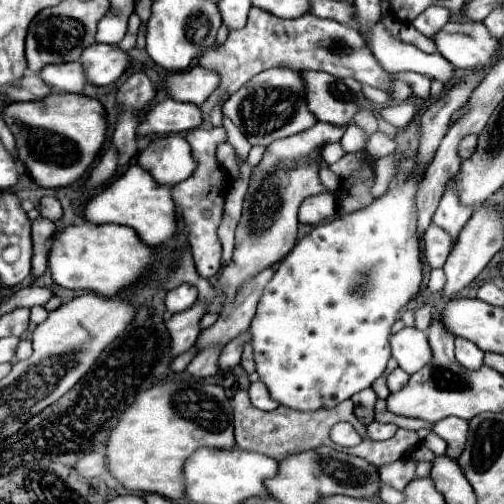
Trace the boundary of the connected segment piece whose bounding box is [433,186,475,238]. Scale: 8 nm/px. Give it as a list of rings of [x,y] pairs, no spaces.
[[[453,186],[443,194],[439,208],[433,216],[433,222],[437,226],[441,226],[443,230],[447,230],[453,238],[457,238],[457,234],[461,232],[461,228],[467,224],[467,220],[471,218],[471,214],[475,212],[473,206],[463,206],[453,190]]]

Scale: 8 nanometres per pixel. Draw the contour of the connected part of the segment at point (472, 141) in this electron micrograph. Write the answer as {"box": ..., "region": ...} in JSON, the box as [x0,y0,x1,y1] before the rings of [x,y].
{"box":[459,134,477,158],"region":[[[477,134],[465,136],[463,142],[461,142],[461,146],[459,146],[459,154],[461,154],[461,158],[469,158],[469,154],[473,154],[475,146],[477,146]]]}

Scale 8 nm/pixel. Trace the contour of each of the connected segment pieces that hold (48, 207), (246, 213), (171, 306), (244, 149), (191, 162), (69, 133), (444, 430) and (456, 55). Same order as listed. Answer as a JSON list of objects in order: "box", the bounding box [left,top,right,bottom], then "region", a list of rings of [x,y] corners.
[{"box":[39,196,63,222],"region":[[[45,196],[45,198],[41,198],[39,210],[41,210],[41,216],[43,216],[43,218],[49,218],[51,222],[57,222],[57,220],[63,216],[61,204],[59,204],[59,200],[57,200],[55,196]]]},{"box":[215,122,347,302],"region":[[[317,122],[301,134],[277,140],[267,146],[261,162],[253,168],[253,178],[245,196],[243,216],[235,232],[233,260],[221,270],[215,290],[223,292],[223,300],[231,302],[237,290],[255,278],[261,270],[281,262],[297,240],[297,212],[307,196],[325,192],[319,182],[319,148],[329,142],[339,142],[347,126],[329,126]]]},{"box":[165,284,197,314],"region":[[[181,284],[179,288],[169,290],[167,298],[165,298],[165,306],[171,314],[191,308],[195,302],[197,302],[197,288],[189,286],[189,284]]]},{"box":[223,118,251,164],"region":[[[223,118],[223,128],[227,130],[227,138],[229,138],[229,144],[235,148],[235,152],[237,152],[237,158],[239,158],[239,162],[243,164],[245,160],[247,160],[247,154],[249,154],[249,150],[251,150],[251,146],[249,146],[249,140],[233,126],[233,122],[229,120],[229,118]]]},{"box":[139,134,197,184],"region":[[[177,134],[157,136],[139,154],[139,166],[151,172],[159,184],[179,184],[187,180],[197,168],[197,160],[191,154],[191,146]]]},{"box":[3,92,109,188],"region":[[[55,92],[35,102],[13,102],[3,110],[3,120],[17,134],[19,160],[43,188],[65,188],[83,178],[97,160],[109,128],[105,108],[99,100],[67,92]]]},{"box":[433,418,467,460],"region":[[[445,418],[443,422],[433,424],[433,432],[447,442],[447,456],[457,460],[465,448],[467,440],[467,420],[463,418]]]},{"box":[433,22,497,70],"region":[[[463,22],[463,28],[453,34],[441,30],[433,36],[439,54],[453,62],[455,68],[477,70],[487,66],[497,50],[497,42],[493,42],[493,36],[481,22]]]}]

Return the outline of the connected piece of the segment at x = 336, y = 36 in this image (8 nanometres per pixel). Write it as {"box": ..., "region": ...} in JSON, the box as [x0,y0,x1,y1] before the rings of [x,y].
{"box":[197,8,391,118],"region":[[[251,8],[245,28],[231,30],[221,46],[205,50],[205,54],[197,60],[197,66],[213,70],[221,78],[219,88],[199,106],[205,118],[215,106],[223,104],[255,74],[277,66],[289,66],[293,70],[323,70],[337,78],[355,78],[361,84],[369,84],[381,90],[389,90],[391,86],[391,76],[379,66],[357,28],[335,20],[325,20],[315,14],[283,20],[261,8]]]}

